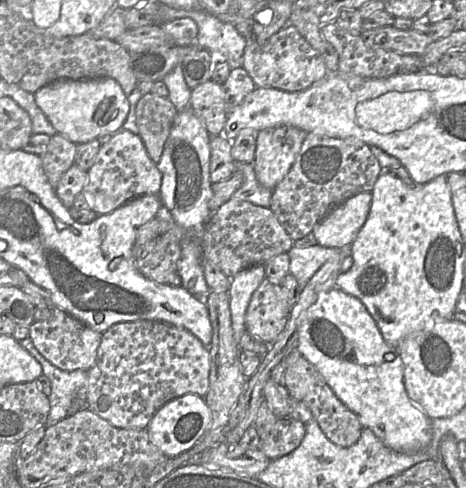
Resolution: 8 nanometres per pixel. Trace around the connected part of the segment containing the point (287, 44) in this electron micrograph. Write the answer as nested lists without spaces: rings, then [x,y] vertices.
[[[290,24],[271,36],[263,46],[256,43],[245,46],[242,67],[256,87],[275,88],[286,92],[303,91],[328,74],[322,55]]]

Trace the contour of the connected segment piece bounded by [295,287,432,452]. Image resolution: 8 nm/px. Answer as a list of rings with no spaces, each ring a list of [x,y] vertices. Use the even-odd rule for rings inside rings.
[[[337,287],[321,292],[305,314],[295,349],[315,366],[340,401],[357,416],[361,425],[372,430],[384,445],[399,452],[417,452],[430,444],[431,419],[410,400],[406,392],[398,348],[384,340],[377,323],[358,298]]]

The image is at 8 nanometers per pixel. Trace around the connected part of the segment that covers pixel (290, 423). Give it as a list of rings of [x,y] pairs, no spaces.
[[[289,417],[277,419],[269,435],[260,440],[259,449],[274,460],[294,451],[302,442],[306,424]]]

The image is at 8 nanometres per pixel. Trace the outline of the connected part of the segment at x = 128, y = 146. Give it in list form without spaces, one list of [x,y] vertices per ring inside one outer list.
[[[121,129],[100,146],[93,165],[87,171],[83,192],[91,199],[91,210],[104,215],[136,197],[158,194],[161,179],[157,164],[149,157],[138,134]]]

